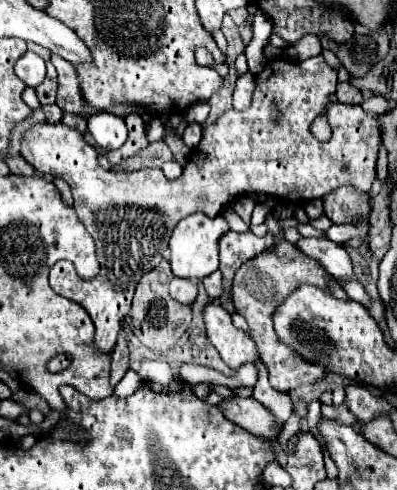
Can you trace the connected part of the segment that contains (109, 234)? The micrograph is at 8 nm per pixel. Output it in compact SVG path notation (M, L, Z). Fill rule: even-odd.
M314 56L314 58L308 58L308 60L304 60L304 62L290 62L290 60L274 58L274 60L270 60L270 62L254 76L254 80L256 80L256 90L254 90L254 102L252 102L252 106L246 108L246 110L242 110L242 112L240 112L240 110L228 110L228 112L224 112L214 124L206 126L206 128L204 128L204 134L202 134L202 142L192 150L192 158L190 158L188 164L184 166L182 176L176 178L176 180L168 180L160 168L140 168L140 170L134 170L134 172L110 172L110 170L104 170L104 168L98 164L98 160L96 160L98 154L96 154L94 146L88 144L80 132L76 132L76 130L72 130L72 128L68 128L68 126L64 126L64 124L36 124L34 128L30 128L30 130L26 132L24 142L22 142L22 156L24 156L24 160L26 160L28 164L32 164L40 174L50 174L50 176L54 176L54 178L58 176L58 178L64 178L64 180L70 184L72 196L74 196L76 214L78 214L80 222L86 226L86 230L92 234L92 238L94 238L94 242L96 242L96 254L98 254L98 260L100 260L100 274L98 274L96 278L92 278L92 280L88 280L88 282L80 280L75 272L74 265L67 260L58 261L56 266L50 269L50 286L52 290L54 290L56 294L60 294L60 296L64 296L64 298L68 298L68 300L80 304L80 306L90 314L90 318L92 318L92 322L94 322L94 326L96 326L96 338L94 338L96 350L100 350L100 352L110 352L110 350L114 348L116 338L118 338L118 332L120 332L120 322L122 322L122 318L130 312L130 302L132 302L132 296L134 296L134 290L136 290L140 278L142 278L148 270L156 268L156 266L164 260L164 252L166 252L166 248L168 248L170 234L172 234L174 226L176 226L182 218L186 218L186 216L190 216L190 214L194 214L194 212L204 212L208 218L216 218L216 216L224 210L224 206L228 206L234 198L238 198L238 196L242 196L242 194L248 194L248 192L262 192L262 194L266 194L266 196L278 196L280 202L284 202L284 204L304 206L304 204L308 204L310 200L322 198L324 194L336 190L338 186L344 186L346 182L352 182L352 186L358 188L358 190L364 190L364 192L370 190L370 186L372 186L372 182L374 182L374 178L376 178L376 160L378 160L378 144L380 144L380 124L378 124L378 116L364 112L360 106L344 106L342 102L334 102L334 104L332 104L332 102L328 100L328 96L330 96L332 92L336 92L336 72L324 62L322 56ZM274 98L278 98L278 106L280 106L280 110L282 110L282 116L280 116L278 122L274 122L274 116L272 116L272 112L270 112L270 102L272 102ZM324 108L328 108L328 122L330 122L330 126L332 126L332 138L330 138L328 142L318 142L318 140L312 136L312 132L310 132L310 124L314 122L314 118L316 118L320 112L324 112Z

